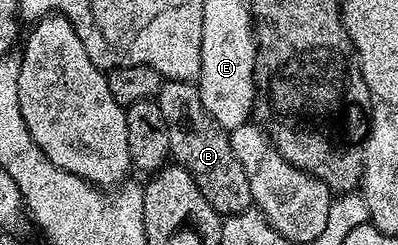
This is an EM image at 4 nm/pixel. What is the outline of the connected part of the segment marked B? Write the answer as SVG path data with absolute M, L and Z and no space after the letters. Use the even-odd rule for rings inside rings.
M174 79L162 82L155 101L159 109L163 109L163 121L167 121L169 126L170 156L175 160L176 166L191 173L195 185L199 185L203 197L207 197L218 215L228 217L250 210L253 194L247 173L243 173L243 165L239 165L231 149L229 132L213 120L207 109L203 109L203 101L196 86Z

